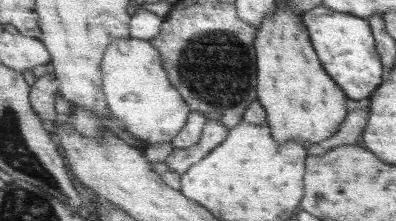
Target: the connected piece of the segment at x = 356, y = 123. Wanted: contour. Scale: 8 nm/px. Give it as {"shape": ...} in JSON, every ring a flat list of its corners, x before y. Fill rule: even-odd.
{"shape":[[370,104,348,112,339,131,331,139,322,141,322,143,304,143,304,148,308,148,309,156,326,155,330,150,348,146,348,144,362,146,362,134,366,130,368,114,370,114,370,110,366,108,370,108]]}

